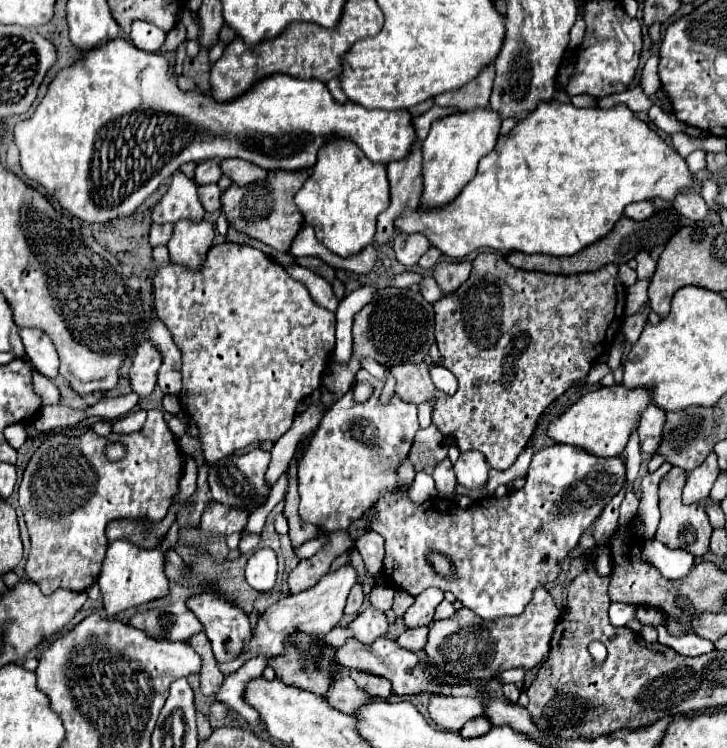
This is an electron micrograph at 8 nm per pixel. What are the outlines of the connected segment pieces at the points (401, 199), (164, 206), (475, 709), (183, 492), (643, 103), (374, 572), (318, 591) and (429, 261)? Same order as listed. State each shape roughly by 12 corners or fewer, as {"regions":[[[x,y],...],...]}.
{"regions":[[[422,144],[388,164],[392,202],[378,216],[374,240],[394,234],[404,206],[422,196]],[[174,172],[168,192],[152,210],[154,224],[206,212],[194,180]],[[430,696],[428,714],[440,730],[458,732],[482,714],[478,698]],[[186,461],[179,491],[173,503],[188,499],[196,491],[198,466]],[[640,86],[598,100],[598,106],[612,108],[626,104],[634,113],[648,111],[652,100]],[[364,532],[356,548],[372,580],[382,572],[382,538]],[[356,572],[268,606],[242,654],[218,668],[234,674],[250,658],[284,654],[286,638],[328,634],[342,618]],[[432,246],[420,258],[422,268],[432,268],[440,258],[440,250]]]}

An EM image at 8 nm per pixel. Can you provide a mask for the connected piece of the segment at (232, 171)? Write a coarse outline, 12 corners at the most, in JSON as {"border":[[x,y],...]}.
{"border":[[224,158],[220,168],[234,184],[262,180],[266,170],[238,158]]}

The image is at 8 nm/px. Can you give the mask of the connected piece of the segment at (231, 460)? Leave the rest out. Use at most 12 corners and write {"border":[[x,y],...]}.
{"border":[[254,448],[208,468],[212,500],[250,506],[270,494],[270,452]]}

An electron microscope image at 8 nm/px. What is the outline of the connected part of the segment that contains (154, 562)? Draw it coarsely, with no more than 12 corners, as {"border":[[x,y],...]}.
{"border":[[177,520],[162,548],[130,540],[108,546],[98,584],[104,610],[164,598],[164,552],[180,540]]}

